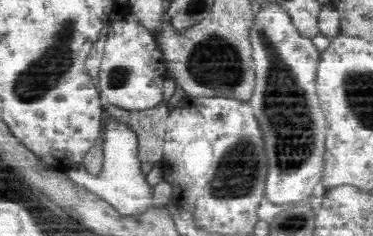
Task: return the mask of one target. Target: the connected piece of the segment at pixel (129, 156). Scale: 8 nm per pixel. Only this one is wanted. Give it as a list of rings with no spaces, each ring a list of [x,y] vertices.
[[[110,126],[106,134],[106,146],[104,146],[104,172],[102,176],[92,176],[83,162],[66,164],[66,173],[74,182],[88,188],[100,198],[108,201],[122,216],[132,217],[152,207],[152,192],[147,180],[141,171],[139,158],[137,157],[137,139],[124,126]]]

